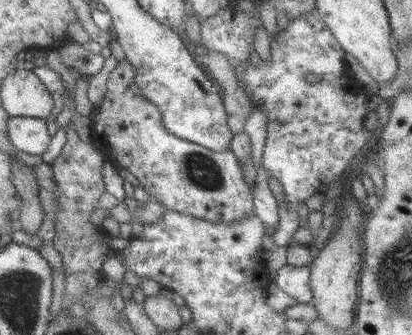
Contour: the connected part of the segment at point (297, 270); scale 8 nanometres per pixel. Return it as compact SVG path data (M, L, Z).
M286 264L276 271L276 277L272 283L279 287L287 296L294 297L299 304L311 304L314 299L310 285L310 266L292 266Z

